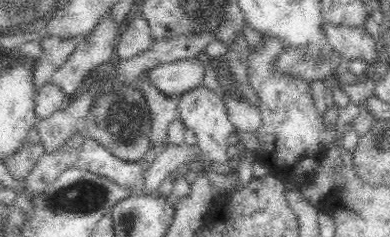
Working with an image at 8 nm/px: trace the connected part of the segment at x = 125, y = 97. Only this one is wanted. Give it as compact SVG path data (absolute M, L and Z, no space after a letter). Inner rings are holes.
M122 87L102 95L85 116L84 133L99 142L116 158L126 162L143 162L148 152L151 116L145 96L139 87Z

